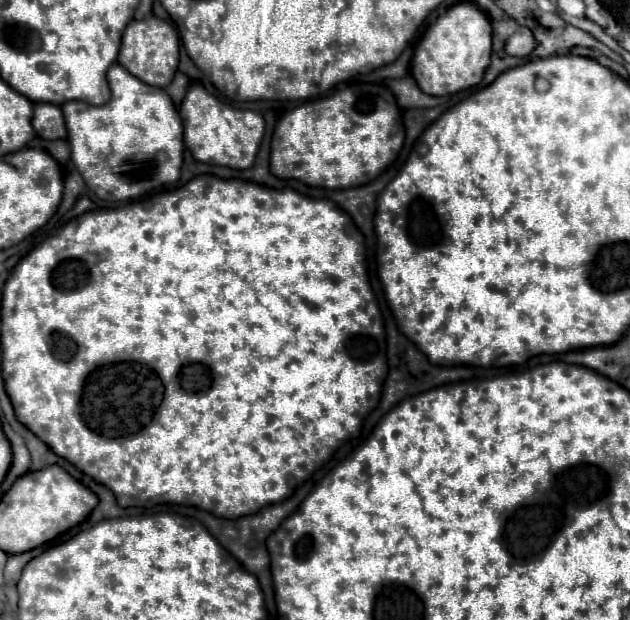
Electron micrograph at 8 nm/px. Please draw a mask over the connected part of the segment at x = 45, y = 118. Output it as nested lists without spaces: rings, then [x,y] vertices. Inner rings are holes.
[[[36,104],[34,106],[34,130],[44,140],[58,140],[66,138],[64,130],[64,116],[60,106],[56,104]]]

